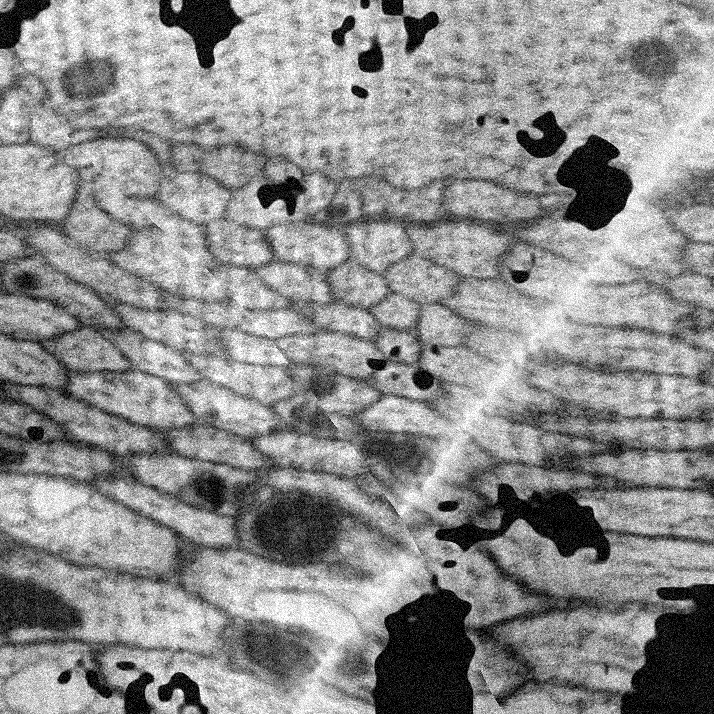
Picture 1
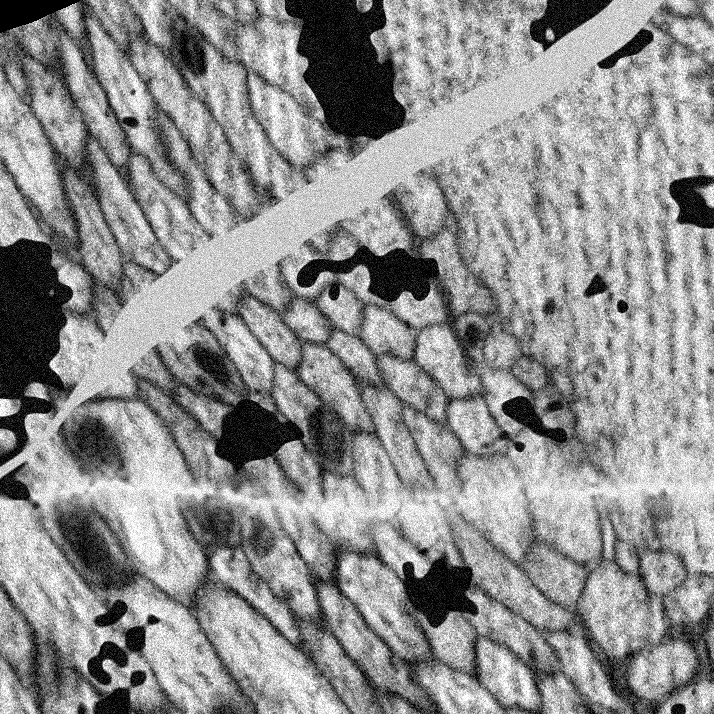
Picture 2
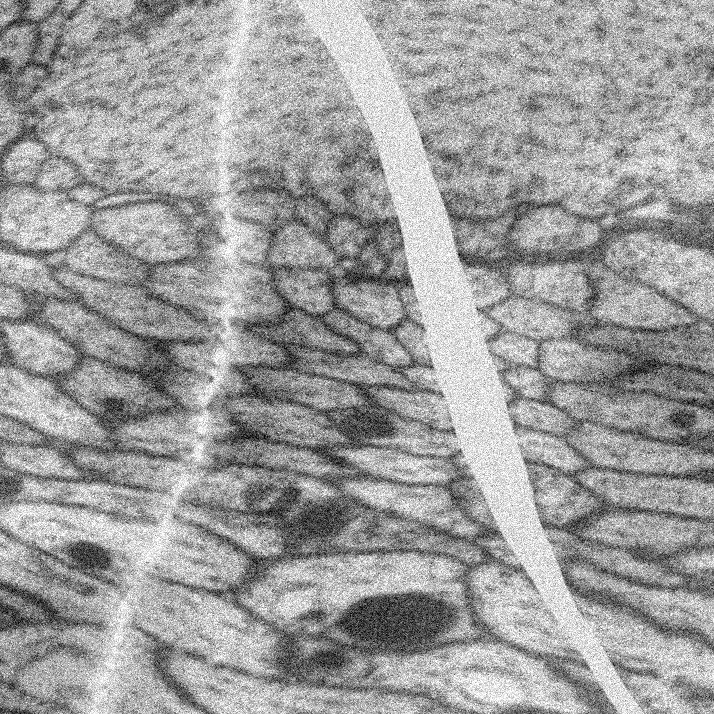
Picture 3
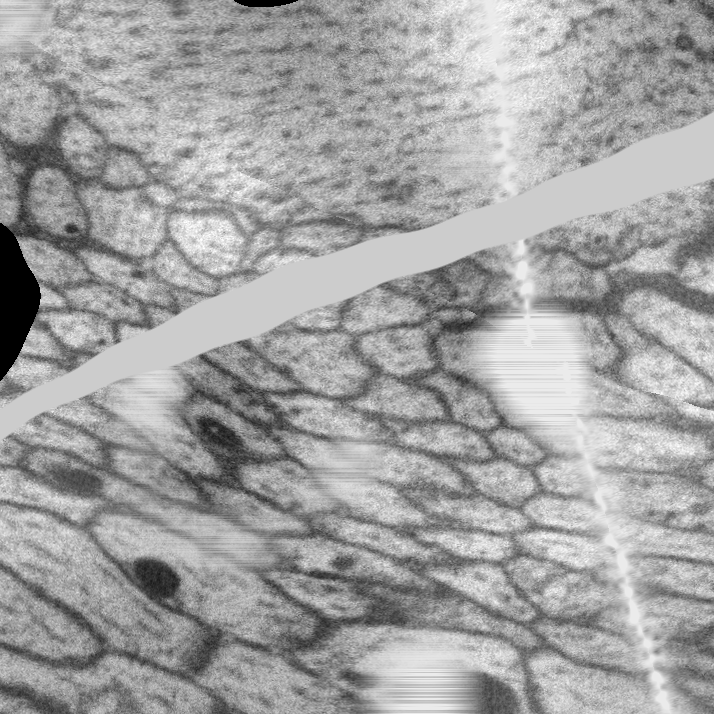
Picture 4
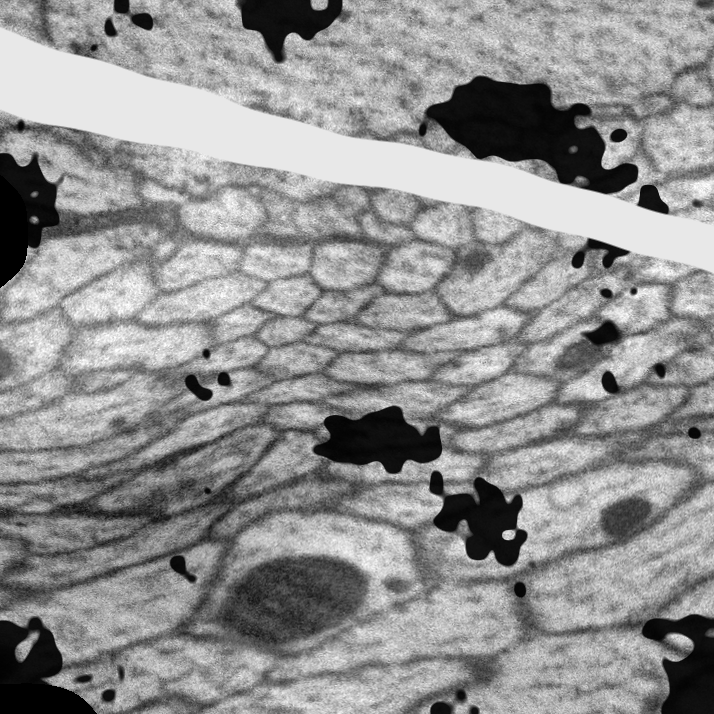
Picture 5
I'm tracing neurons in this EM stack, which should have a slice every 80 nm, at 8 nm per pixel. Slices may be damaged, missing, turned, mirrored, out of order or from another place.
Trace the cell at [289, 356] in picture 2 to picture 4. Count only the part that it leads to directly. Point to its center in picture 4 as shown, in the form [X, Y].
[569, 514]

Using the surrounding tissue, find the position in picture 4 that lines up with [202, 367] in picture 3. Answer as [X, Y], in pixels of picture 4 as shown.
[278, 413]

